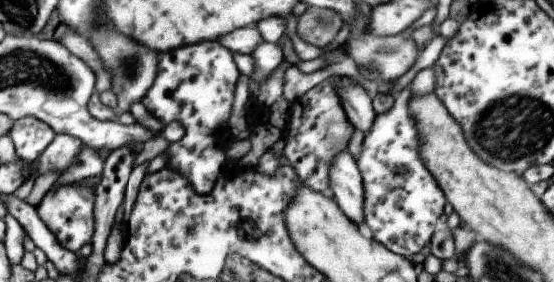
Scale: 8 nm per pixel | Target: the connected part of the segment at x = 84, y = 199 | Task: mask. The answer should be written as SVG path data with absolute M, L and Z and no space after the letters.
M75 182L51 188L42 197L35 211L42 224L57 240L57 243L67 251L77 254L80 247L91 241L94 232L94 205L95 193L92 193L88 187L81 187L78 182Z

